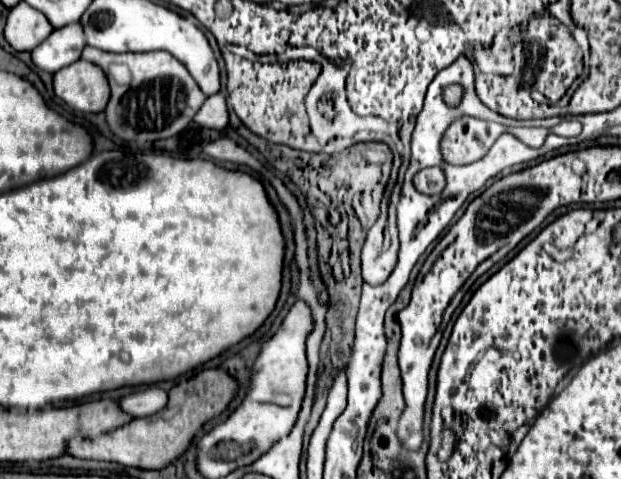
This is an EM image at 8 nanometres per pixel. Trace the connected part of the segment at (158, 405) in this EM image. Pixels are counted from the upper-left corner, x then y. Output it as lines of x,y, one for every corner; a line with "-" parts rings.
150,386
150,388
136,390
132,394
118,398
118,406
122,412
134,418
142,418
142,416
152,416
154,412
162,410
166,406
166,400
168,400
168,394
162,388

